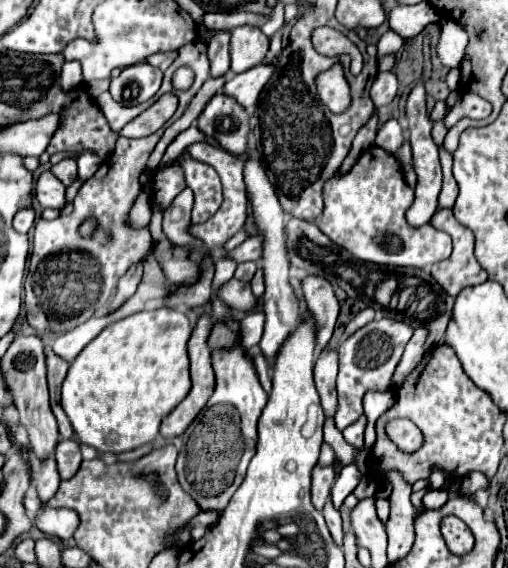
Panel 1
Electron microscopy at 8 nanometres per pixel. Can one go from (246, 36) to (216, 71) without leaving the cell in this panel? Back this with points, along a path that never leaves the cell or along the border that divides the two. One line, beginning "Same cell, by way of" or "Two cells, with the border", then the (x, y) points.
Two cells, with the border (230, 75), (231, 59), (229, 52), (229, 44), (231, 41), (231, 32)

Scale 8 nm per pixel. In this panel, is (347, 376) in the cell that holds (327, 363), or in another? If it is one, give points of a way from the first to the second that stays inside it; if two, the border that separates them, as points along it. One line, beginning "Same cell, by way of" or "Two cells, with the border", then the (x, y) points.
Two cells, with the border (333, 418), (336, 416), (338, 402), (336, 381), (337, 374), (339, 371), (339, 357), (337, 350)

